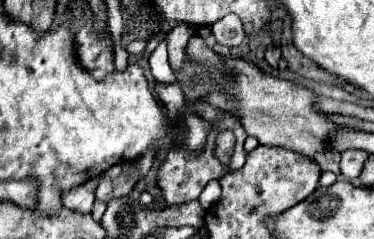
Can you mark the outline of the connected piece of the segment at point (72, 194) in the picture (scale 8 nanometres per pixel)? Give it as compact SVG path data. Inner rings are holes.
M97 179L87 181L75 189L67 189L67 193L63 193L63 206L80 213L91 213L95 201L95 181Z

